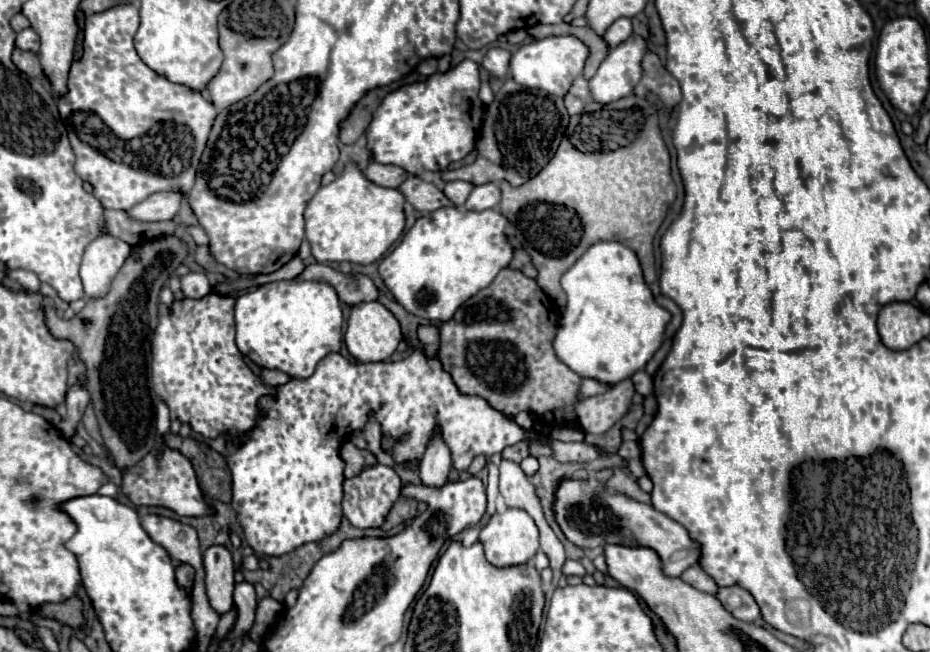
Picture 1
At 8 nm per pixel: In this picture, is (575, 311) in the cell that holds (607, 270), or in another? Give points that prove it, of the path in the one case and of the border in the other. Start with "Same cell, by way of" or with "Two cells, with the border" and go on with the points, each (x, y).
Same cell, by way of (577, 307)

